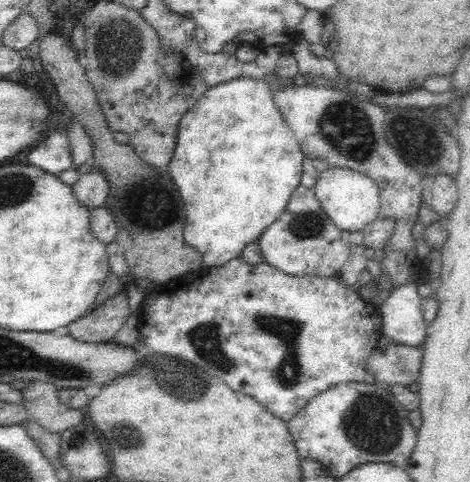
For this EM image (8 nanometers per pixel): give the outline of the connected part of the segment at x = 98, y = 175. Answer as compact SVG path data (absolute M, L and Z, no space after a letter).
M92 166L90 171L80 174L71 188L79 202L91 209L105 206L109 198L109 179L99 167Z

